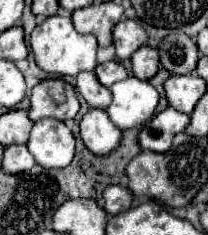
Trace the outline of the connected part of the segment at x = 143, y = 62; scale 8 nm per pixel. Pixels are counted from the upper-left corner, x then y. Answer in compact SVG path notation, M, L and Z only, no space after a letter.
M152 46L138 48L130 60L132 60L134 76L142 78L142 80L150 80L152 76L156 76L158 66L160 66L160 62L158 62L158 50L152 48Z

